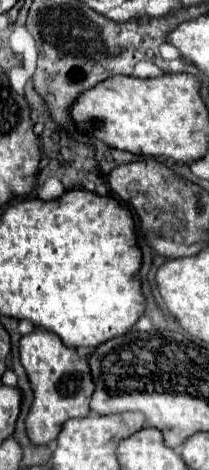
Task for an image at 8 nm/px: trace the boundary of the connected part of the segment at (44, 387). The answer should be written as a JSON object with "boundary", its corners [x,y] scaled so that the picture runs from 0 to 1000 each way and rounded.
{"boundary":[[[172,698],[153,711],[96,723],[96,766],[163,830],[163,855],[124,889],[134,932],[163,945],[230,945],[278,932],[278,919],[316,894],[402,889],[431,881],[450,813],[431,800],[421,762],[383,757],[364,740],[306,736],[258,706]]]}

